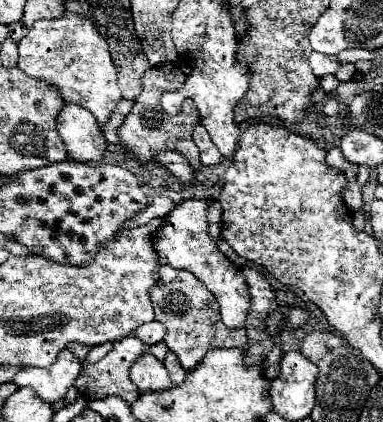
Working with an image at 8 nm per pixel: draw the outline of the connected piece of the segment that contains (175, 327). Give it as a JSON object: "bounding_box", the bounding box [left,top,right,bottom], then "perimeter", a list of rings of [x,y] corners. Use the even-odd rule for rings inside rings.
{"bounding_box":[149,267,247,371],"perimeter":[[[161,267],[157,287],[151,287],[149,297],[155,307],[155,319],[167,327],[165,343],[179,357],[185,371],[191,371],[207,351],[217,347],[237,347],[247,351],[245,329],[227,329],[221,319],[217,319],[217,301],[195,275],[189,275],[189,271]],[[207,311],[213,311],[213,317],[207,317]]]}

